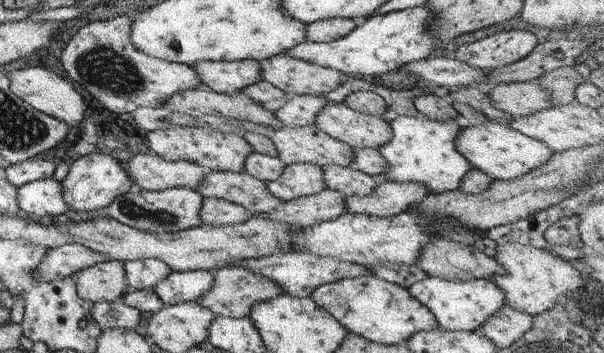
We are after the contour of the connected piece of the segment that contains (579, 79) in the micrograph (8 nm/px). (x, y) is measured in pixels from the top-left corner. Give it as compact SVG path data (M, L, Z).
M559 67L538 81L550 92L552 106L568 105L576 100L576 88L588 81L585 70L571 67Z

